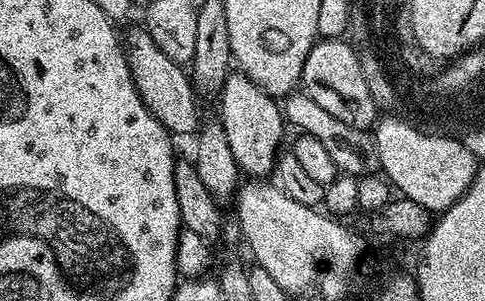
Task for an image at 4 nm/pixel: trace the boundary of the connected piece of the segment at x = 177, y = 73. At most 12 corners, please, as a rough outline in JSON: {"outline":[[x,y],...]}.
{"outline":[[150,34],[126,42],[142,102],[171,135],[200,124],[183,67]]}

